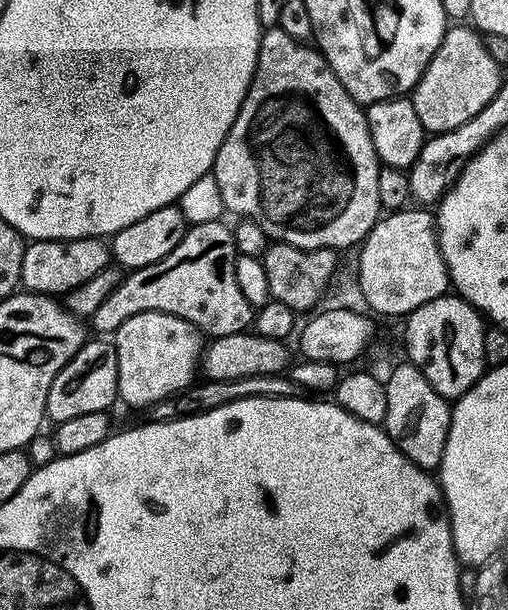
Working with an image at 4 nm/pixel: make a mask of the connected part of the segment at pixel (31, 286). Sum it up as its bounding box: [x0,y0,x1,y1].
[19,238,111,296]

